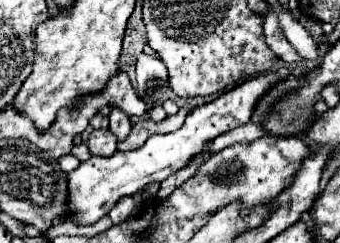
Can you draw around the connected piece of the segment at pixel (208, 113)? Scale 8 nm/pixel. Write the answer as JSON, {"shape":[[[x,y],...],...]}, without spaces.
{"shape":[[[274,72],[260,74],[258,78],[246,80],[244,84],[224,92],[220,98],[212,100],[210,104],[192,110],[184,126],[172,134],[150,136],[146,144],[140,146],[138,150],[114,152],[114,156],[108,158],[92,156],[90,160],[82,162],[74,172],[68,174],[68,192],[70,192],[70,210],[72,210],[70,220],[74,220],[76,224],[94,224],[102,216],[106,216],[122,196],[132,196],[150,182],[166,180],[170,174],[184,168],[192,156],[200,154],[206,142],[212,142],[216,136],[250,122],[258,100],[282,80],[284,78],[280,78]]]}

